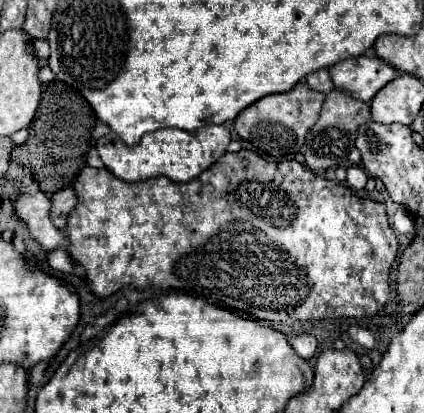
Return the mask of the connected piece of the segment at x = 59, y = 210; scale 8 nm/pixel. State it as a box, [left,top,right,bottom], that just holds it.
[52,187,78,229]

